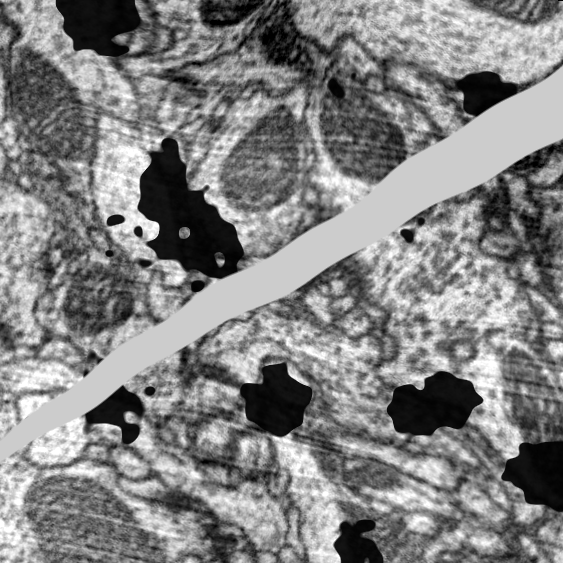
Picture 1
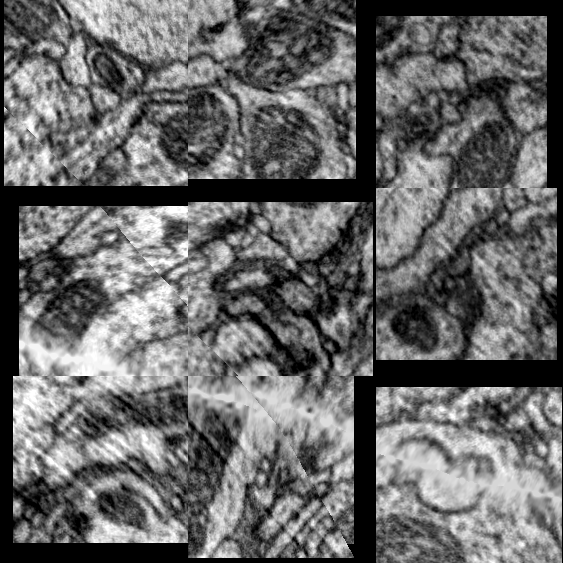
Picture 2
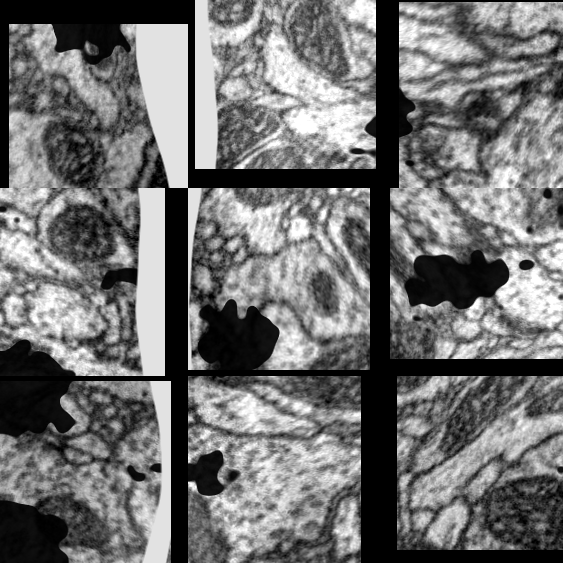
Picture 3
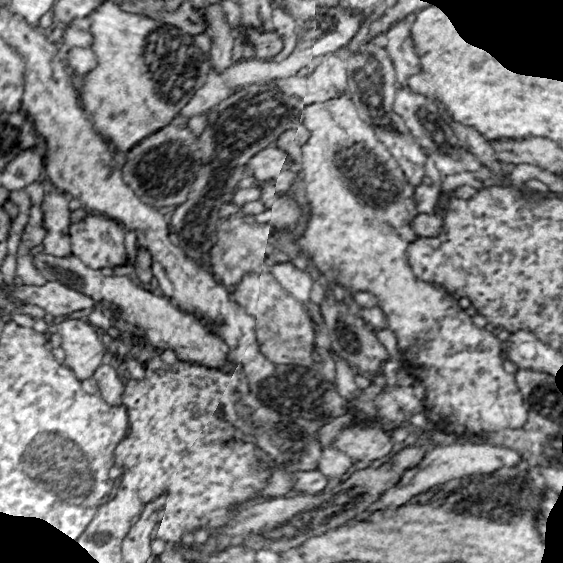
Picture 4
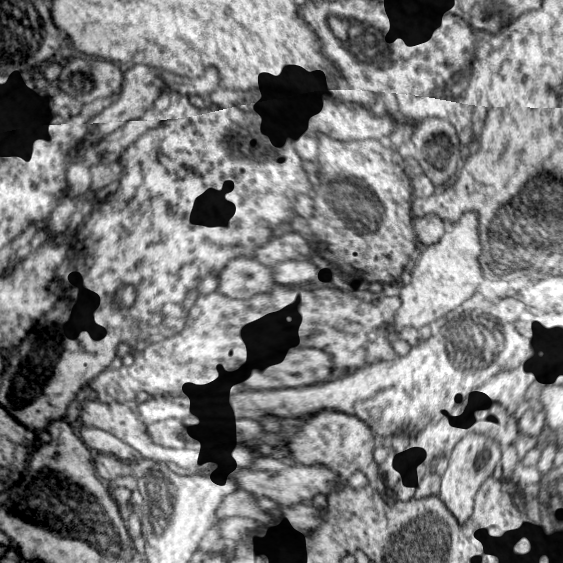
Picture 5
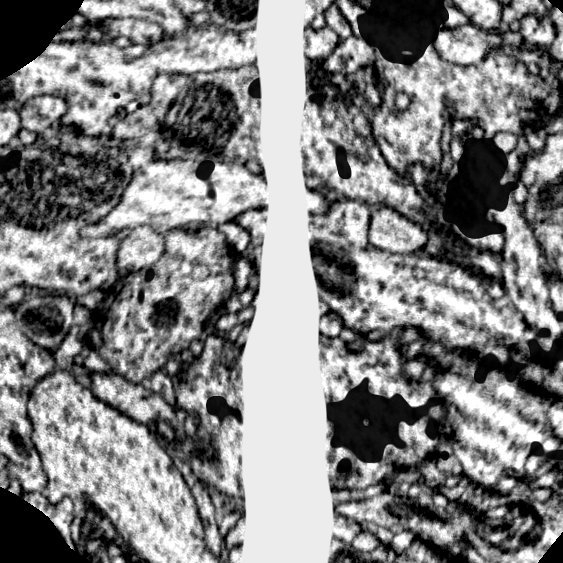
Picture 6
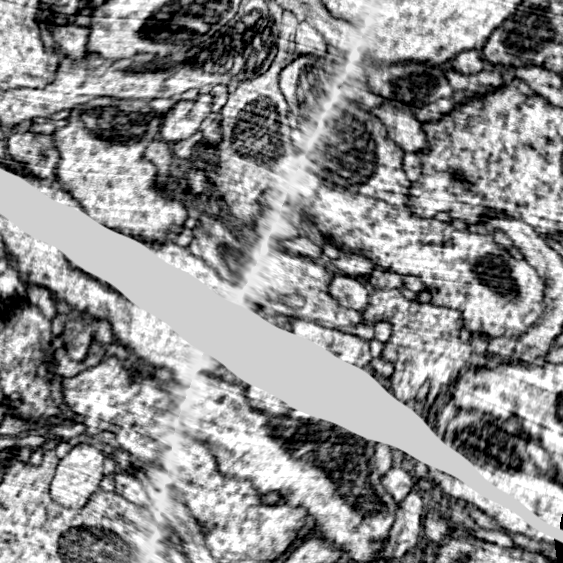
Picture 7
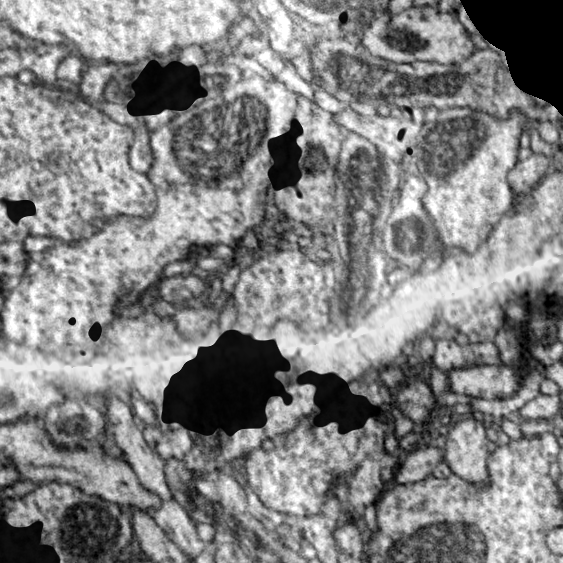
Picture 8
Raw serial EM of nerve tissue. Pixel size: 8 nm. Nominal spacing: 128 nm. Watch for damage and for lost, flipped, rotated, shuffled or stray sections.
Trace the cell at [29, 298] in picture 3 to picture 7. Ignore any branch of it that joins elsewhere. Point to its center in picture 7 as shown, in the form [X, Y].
[78, 335]

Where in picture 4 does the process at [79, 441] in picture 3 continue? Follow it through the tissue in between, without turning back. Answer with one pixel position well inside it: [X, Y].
[111, 387]

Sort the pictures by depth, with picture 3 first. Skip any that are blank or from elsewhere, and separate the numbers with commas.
3, 4, 8, 7, 2, 1, 5, 6

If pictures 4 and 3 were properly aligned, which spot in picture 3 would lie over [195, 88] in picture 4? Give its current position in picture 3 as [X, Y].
[103, 174]

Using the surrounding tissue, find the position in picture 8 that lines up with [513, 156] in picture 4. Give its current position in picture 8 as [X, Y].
[87, 61]

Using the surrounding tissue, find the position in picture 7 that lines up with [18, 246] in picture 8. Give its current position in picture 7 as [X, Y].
[535, 238]

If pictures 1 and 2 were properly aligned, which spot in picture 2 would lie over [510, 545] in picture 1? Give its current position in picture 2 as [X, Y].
[96, 429]

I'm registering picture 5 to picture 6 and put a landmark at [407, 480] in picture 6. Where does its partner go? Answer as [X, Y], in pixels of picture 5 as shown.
[97, 192]

